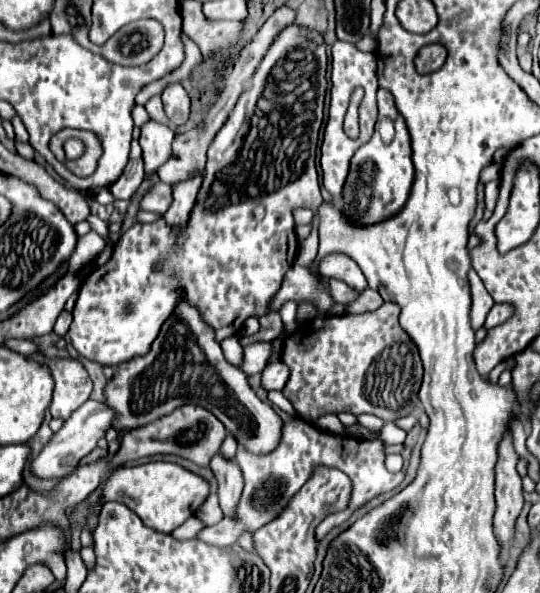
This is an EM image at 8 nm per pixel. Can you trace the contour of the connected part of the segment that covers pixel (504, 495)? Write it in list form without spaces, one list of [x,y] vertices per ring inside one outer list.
[[[506,430],[498,444],[498,462],[496,462],[496,514],[494,528],[496,538],[502,544],[502,552],[510,550],[514,538],[514,522],[524,506],[522,498],[522,480],[516,472],[518,454],[512,446],[512,432]]]

